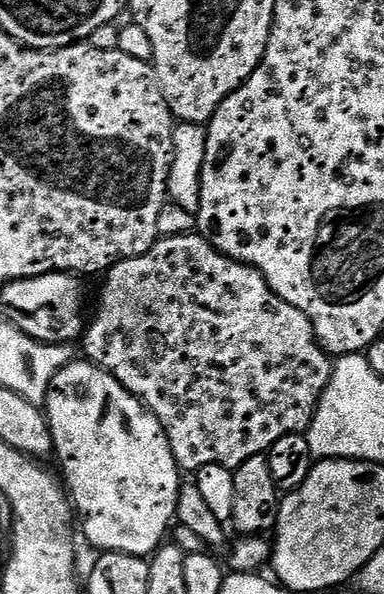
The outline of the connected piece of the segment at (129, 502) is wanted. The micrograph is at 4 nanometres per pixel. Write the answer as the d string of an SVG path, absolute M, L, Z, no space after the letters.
M79 361L69 362L56 373L56 376L53 377L52 383L48 387L47 400L45 402L47 423L51 426L53 445L55 446L53 455L54 458L59 458L60 468L58 467L58 470L61 472L62 482L69 492L69 498L74 510L77 512L78 522L79 519L83 522L84 537L87 538L93 546L99 547L98 550L100 552L116 551L117 553L129 553L130 555L151 557L158 551L164 540L168 538L169 532L176 522L175 510L177 509L177 497L179 496L181 486L181 478L179 479L179 475L181 476L181 468L175 464L173 449L169 445L169 437L165 433L161 421L157 421L155 414L148 411L137 396L125 390L108 371L104 371L101 367L96 367L95 364L90 361L82 362L83 363L79 363Z

